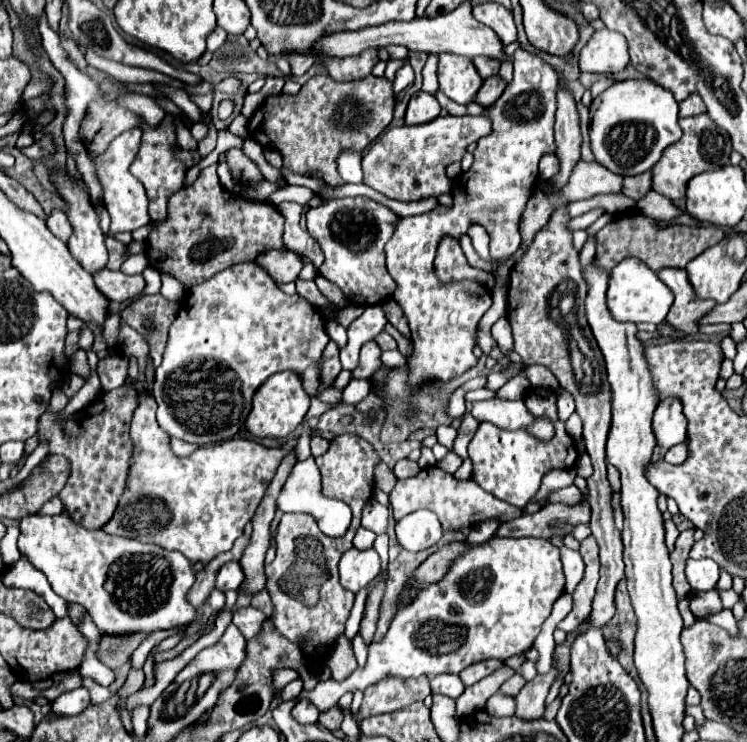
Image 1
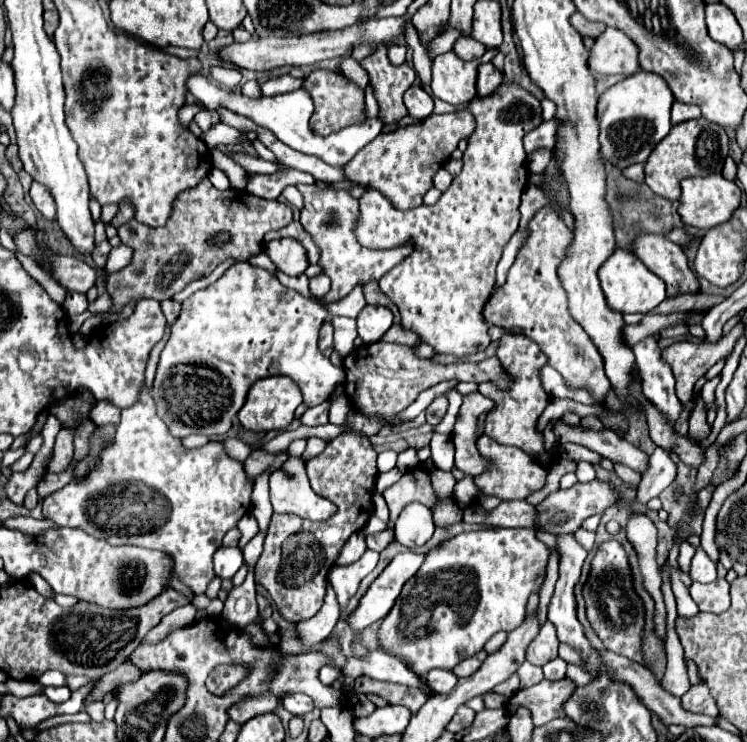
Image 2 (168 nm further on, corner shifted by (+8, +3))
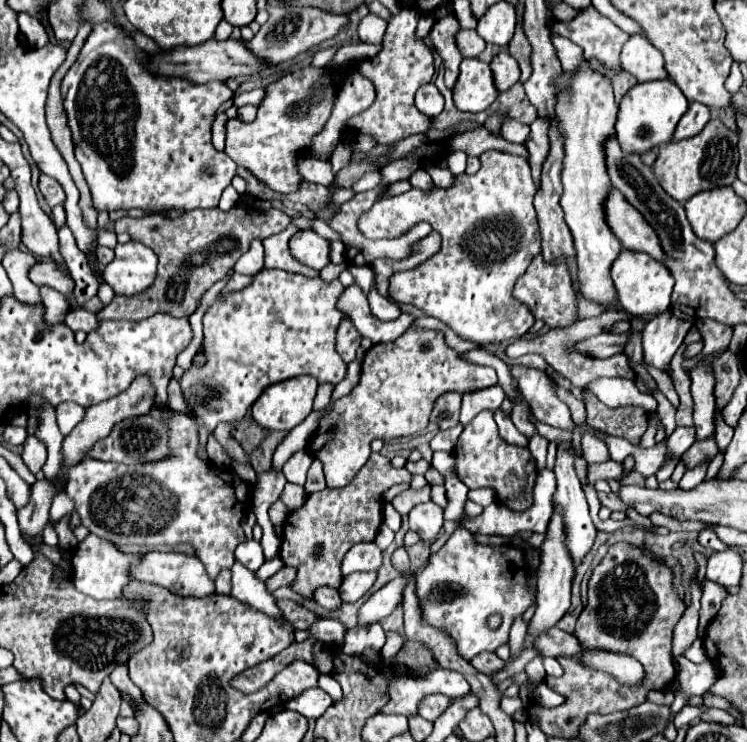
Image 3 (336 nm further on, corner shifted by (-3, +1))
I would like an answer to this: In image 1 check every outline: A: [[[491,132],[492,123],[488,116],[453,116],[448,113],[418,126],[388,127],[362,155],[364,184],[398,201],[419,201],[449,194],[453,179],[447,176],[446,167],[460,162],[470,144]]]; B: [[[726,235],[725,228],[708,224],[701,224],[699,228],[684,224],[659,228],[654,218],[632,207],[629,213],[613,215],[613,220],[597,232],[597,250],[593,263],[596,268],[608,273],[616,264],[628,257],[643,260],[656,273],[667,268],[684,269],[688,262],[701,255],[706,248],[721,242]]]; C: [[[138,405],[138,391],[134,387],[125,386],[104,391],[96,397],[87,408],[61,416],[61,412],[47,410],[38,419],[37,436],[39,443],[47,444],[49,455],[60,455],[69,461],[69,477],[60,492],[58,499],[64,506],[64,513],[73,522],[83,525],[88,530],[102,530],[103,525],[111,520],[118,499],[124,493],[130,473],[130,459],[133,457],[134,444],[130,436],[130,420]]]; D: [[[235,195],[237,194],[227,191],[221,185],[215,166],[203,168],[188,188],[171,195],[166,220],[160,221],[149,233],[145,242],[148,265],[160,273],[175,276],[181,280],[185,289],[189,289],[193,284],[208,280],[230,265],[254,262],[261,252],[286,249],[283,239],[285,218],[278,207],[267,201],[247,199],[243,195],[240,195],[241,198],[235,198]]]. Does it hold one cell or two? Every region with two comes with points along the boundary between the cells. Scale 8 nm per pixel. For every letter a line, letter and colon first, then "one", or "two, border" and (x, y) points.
A: one
B: one
C: one
D: one

